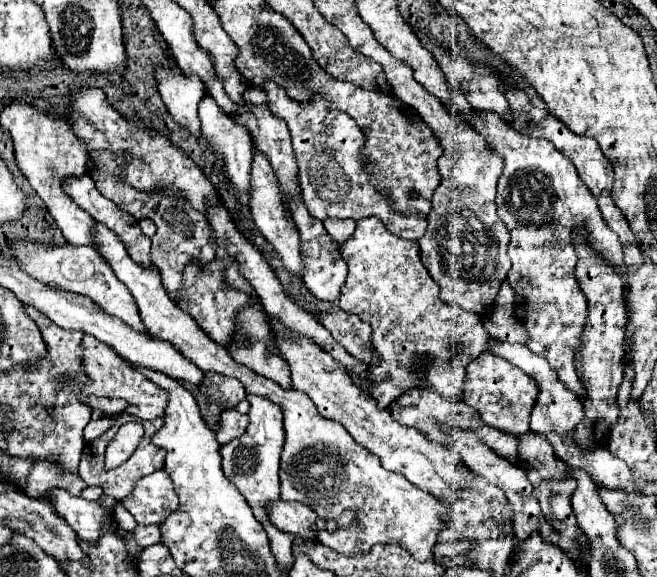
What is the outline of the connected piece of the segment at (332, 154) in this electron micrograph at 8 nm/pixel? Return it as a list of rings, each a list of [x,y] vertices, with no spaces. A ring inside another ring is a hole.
[[[267,83],[263,87],[269,99],[269,109],[275,113],[275,117],[283,119],[289,127],[293,151],[299,165],[299,183],[303,189],[303,203],[307,205],[311,217],[325,221],[325,219],[365,219],[365,217],[379,217],[385,227],[403,239],[419,239],[425,233],[427,221],[415,215],[401,217],[397,213],[391,213],[389,199],[381,193],[377,193],[371,183],[369,175],[363,169],[359,149],[363,147],[363,133],[355,125],[347,113],[329,111],[327,101],[321,97],[315,97],[311,103],[297,103],[291,101],[283,89],[279,89],[275,83]]]

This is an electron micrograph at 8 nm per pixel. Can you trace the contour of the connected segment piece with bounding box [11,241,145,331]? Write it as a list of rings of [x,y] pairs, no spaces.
[[[17,241],[11,247],[11,255],[17,259],[17,263],[35,279],[65,289],[65,291],[73,291],[79,295],[89,297],[91,301],[95,301],[103,311],[111,313],[113,317],[119,317],[121,321],[125,321],[127,325],[131,325],[137,331],[145,331],[143,321],[137,313],[137,305],[129,293],[129,289],[115,277],[115,273],[111,271],[111,267],[107,265],[107,261],[103,257],[99,257],[99,253],[91,247],[75,247],[75,245],[63,245],[63,247],[51,247],[51,245],[33,245],[29,241]]]

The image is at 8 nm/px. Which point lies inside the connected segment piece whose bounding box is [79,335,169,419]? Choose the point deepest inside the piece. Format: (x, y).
(111, 376)

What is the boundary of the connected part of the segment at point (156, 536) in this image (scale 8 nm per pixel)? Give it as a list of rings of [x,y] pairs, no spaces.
[[[137,525],[133,531],[133,537],[137,545],[149,547],[161,541],[161,531],[159,531],[159,525]]]

